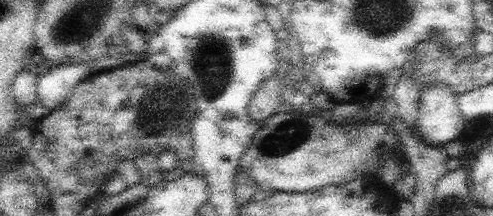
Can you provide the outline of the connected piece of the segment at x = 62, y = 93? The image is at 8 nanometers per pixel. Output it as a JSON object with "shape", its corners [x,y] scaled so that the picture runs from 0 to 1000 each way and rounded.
{"shape":[[[160,292],[95,329],[77,370],[75,477],[99,514],[128,495],[154,398],[178,361],[183,324],[181,292]]]}

